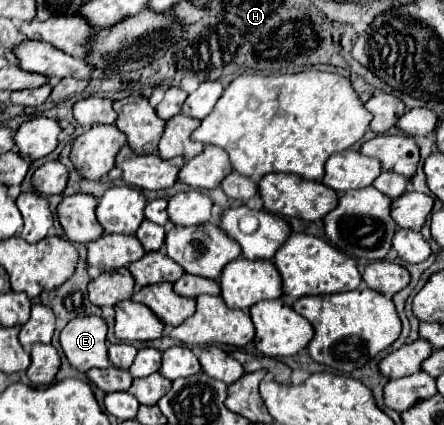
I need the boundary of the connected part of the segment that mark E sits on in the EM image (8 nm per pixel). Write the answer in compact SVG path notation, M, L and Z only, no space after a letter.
M78 317L70 321L60 333L60 345L70 365L84 373L94 367L110 367L106 333L108 325L102 317Z

